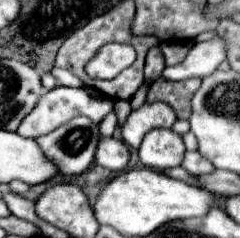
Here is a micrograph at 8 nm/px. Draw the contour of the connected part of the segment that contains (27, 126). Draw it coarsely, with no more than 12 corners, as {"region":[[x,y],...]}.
{"region":[[83,88],[45,92],[21,120],[19,136],[37,138],[77,116],[101,122],[113,98]]}

